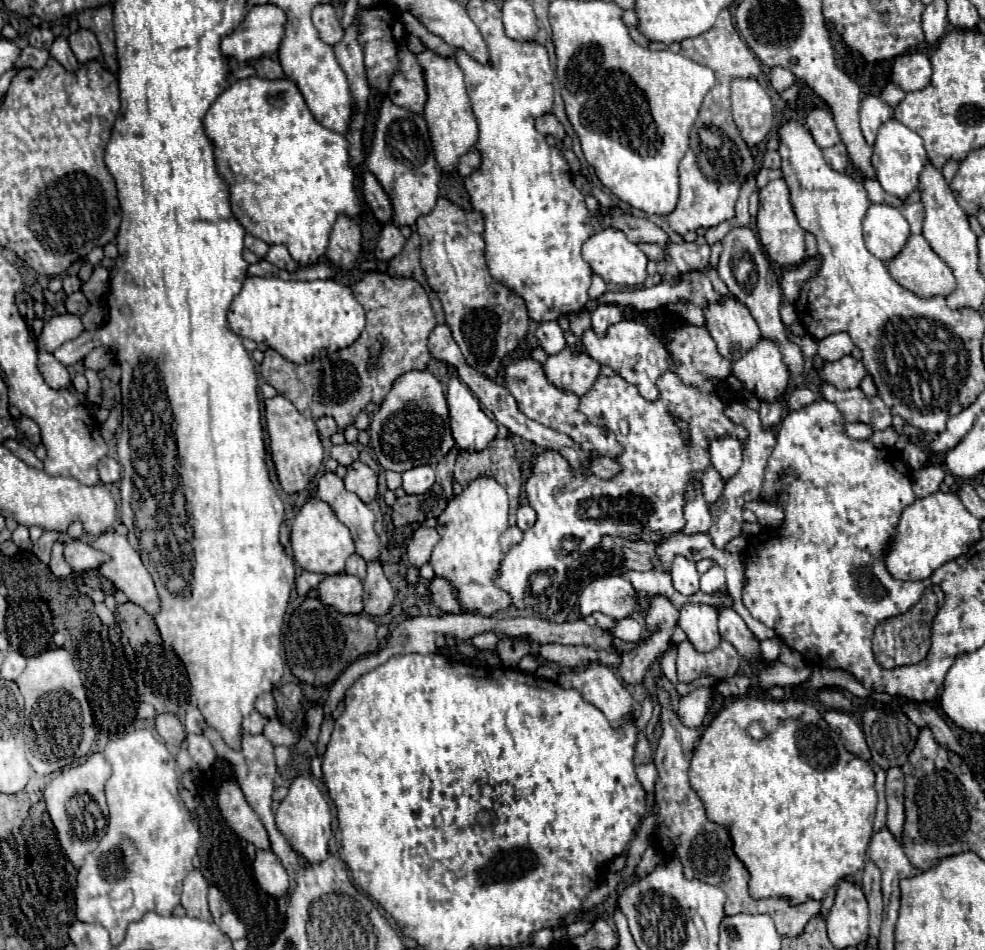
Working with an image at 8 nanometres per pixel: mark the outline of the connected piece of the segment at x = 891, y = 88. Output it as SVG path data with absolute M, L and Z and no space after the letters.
M889 82L882 90L880 97L891 107L898 105L905 97L906 93L893 82Z

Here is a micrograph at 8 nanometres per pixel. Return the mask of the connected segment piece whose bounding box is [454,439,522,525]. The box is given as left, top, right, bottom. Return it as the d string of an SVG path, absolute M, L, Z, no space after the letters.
M494 439L484 451L458 453L458 459L454 465L454 479L460 485L466 485L468 481L484 473L504 483L504 489L508 491L508 497L510 497L510 525L516 525L516 511L520 507L522 473L514 457L514 447L508 439Z

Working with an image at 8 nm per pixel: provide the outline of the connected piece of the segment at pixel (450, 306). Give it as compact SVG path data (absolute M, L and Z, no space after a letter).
M440 197L432 213L416 221L422 239L422 269L428 285L440 297L446 313L446 323L452 329L454 341L462 349L466 361L482 375L500 381L502 359L514 351L518 341L528 331L528 309L522 297L518 297L506 285L494 281L484 261L484 219L476 211L466 211L454 205L450 199Z

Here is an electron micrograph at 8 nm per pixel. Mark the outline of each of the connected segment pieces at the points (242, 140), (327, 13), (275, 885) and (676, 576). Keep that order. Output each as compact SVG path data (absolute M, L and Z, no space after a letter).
M248 77L248 79L240 79L230 83L220 95L218 99L212 103L212 107L208 109L206 117L204 117L204 131L206 137L212 141L214 147L214 157L216 157L216 171L218 175L224 179L224 183L228 185L228 193L230 193L230 207L232 207L232 215L236 217L236 221L254 237L266 241L268 245L286 245L292 259L306 267L306 265L314 265L318 263L328 247L328 235L332 231L332 225L336 221L336 217L340 213L348 215L348 217L358 217L360 215L360 205L356 199L356 191L354 191L354 171L348 165L348 141L342 133L330 131L326 127L322 127L314 115L310 113L308 105L304 103L302 93L298 91L296 83L290 79L276 79L276 81L268 81L268 79L260 79L260 77Z
M318 5L314 11L312 11L312 21L314 21L314 27L320 35L320 39L334 47L342 41L344 37L344 29L342 29L342 23L334 11L332 5Z
M258 849L254 863L252 863L252 869L254 869L254 877L256 877L258 885L266 893L280 897L288 891L288 885L290 885L288 875L286 875L282 863L278 861L278 857L272 851Z
M684 555L674 557L670 575L672 575L674 589L682 595L692 595L700 589L700 573L696 571L696 561L692 561Z

